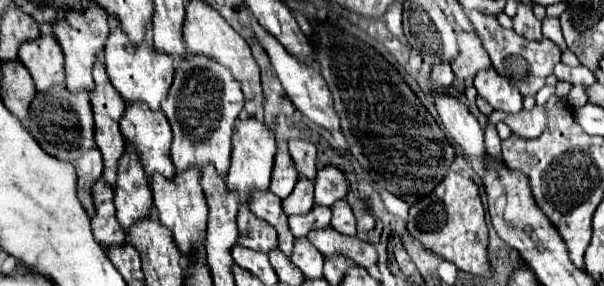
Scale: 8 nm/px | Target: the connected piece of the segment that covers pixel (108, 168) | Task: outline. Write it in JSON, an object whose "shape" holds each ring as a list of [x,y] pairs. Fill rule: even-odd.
{"shape":[[[96,57],[96,65],[92,67],[94,89],[90,91],[90,103],[94,109],[96,123],[96,143],[104,157],[104,173],[102,177],[116,187],[116,167],[124,153],[124,137],[120,133],[120,115],[124,113],[124,97],[112,89],[108,81],[108,73],[104,69],[102,57]]]}

